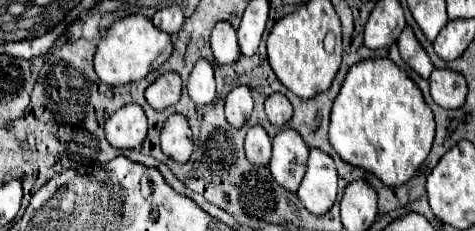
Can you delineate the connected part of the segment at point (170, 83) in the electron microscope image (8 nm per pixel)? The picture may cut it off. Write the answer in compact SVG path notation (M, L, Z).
M167 72L163 76L159 76L147 90L145 90L145 98L147 102L155 108L155 110L165 110L167 106L173 106L179 102L181 98L181 76L177 72Z

